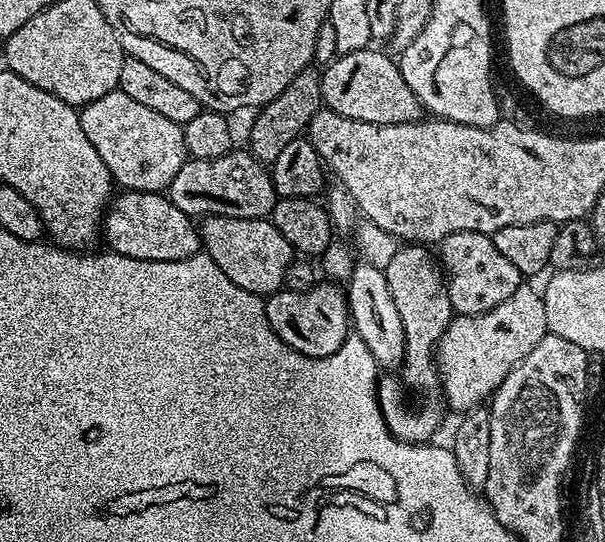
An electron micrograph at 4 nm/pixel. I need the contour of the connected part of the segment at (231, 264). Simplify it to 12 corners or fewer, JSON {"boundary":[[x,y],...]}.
{"boundary":[[207,217],[200,245],[244,291],[283,288],[296,260],[273,221]]}

